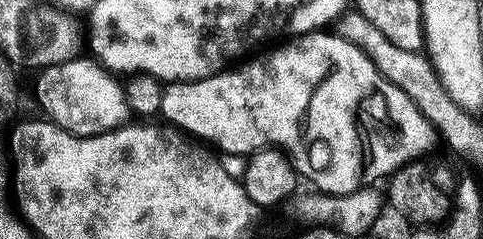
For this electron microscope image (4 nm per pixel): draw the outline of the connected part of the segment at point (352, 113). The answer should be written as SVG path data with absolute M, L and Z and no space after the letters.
M320 29L311 31L308 35L297 35L288 38L286 41L272 46L270 48L272 51L268 55L256 54L251 57L256 57L256 59L248 58L226 71L219 72L218 75L210 75L207 79L198 79L192 83L168 82L162 88L163 96L161 97L159 111L161 115L167 118L164 120L170 126L182 129L188 136L194 137L196 140L206 141L208 144L216 143L220 147L218 148L220 152L229 155L247 155L260 147L268 146L268 144L278 145L289 156L292 165L300 176L306 182L308 179L311 182L308 184L312 188L324 191L328 195L344 195L355 191L358 187L371 185L379 181L375 179L386 180L394 171L401 169L407 163L422 160L424 158L422 155L429 154L434 149L435 143L437 144L435 126L424 117L421 109L417 109L417 105L405 92L397 89L397 85L393 85L385 77L381 77L381 73L375 68L373 61L369 61L369 57L365 57L365 53L361 53L361 49L357 49L357 45L349 45L349 41L345 41L338 33L326 35L327 33L326 30Z

